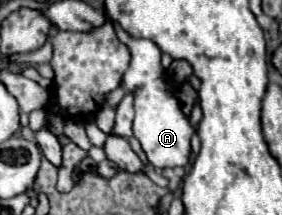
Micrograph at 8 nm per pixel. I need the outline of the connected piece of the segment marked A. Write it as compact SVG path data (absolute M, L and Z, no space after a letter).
M117 28L117 36L123 44L127 44L130 52L129 70L123 74L121 86L125 90L133 90L135 94L135 120L133 120L133 136L141 142L147 160L155 168L175 168L187 166L191 154L191 136L195 128L189 124L187 116L181 112L179 100L173 94L171 84L165 80L161 68L161 50L157 44L145 38L131 38L121 34Z

